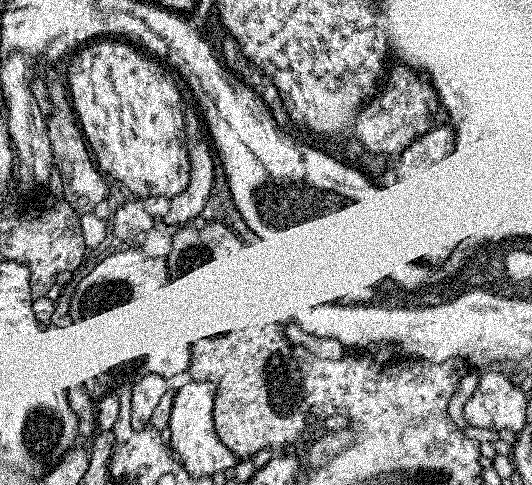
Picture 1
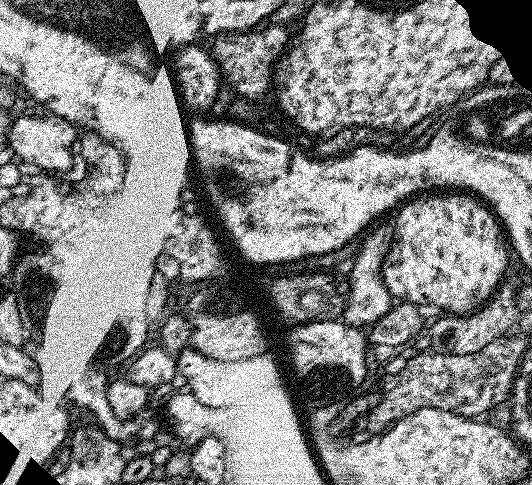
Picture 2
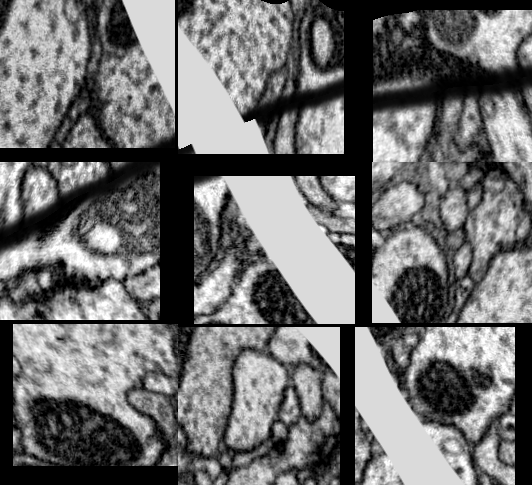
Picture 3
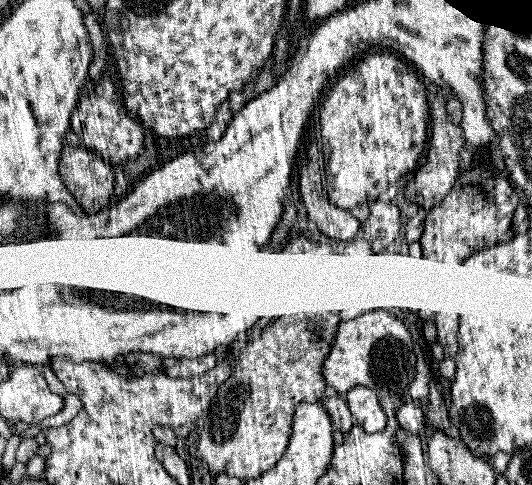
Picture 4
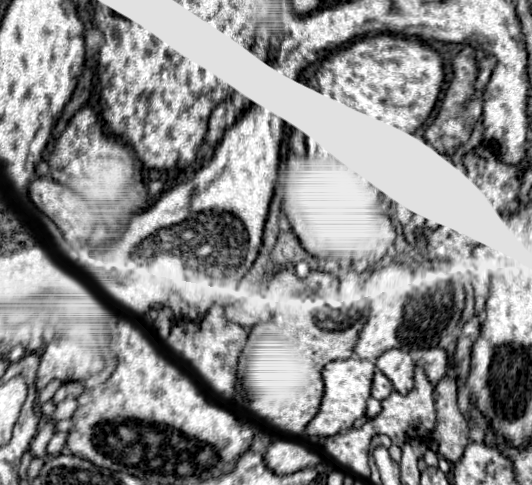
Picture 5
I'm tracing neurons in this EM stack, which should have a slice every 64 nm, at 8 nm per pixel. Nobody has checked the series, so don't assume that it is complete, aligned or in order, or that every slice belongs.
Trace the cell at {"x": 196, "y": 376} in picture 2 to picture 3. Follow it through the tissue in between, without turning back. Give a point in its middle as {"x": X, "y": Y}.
{"x": 259, "y": 380}

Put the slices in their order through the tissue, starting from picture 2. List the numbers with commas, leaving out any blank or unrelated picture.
2, 4, 1, 5, 3

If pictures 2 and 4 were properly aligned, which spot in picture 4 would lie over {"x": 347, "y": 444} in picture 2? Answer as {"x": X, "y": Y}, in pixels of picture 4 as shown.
{"x": 451, "y": 386}

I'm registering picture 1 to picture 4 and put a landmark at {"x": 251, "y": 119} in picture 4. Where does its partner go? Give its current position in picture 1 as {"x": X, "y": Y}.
{"x": 245, "y": 103}

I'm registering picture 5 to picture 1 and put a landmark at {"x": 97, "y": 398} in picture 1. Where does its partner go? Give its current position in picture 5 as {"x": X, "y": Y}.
{"x": 452, "y": 343}

